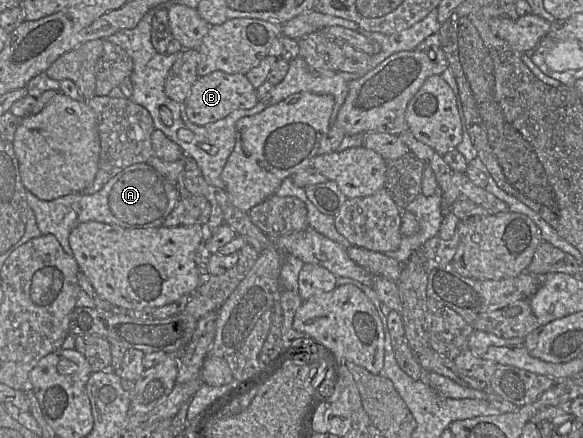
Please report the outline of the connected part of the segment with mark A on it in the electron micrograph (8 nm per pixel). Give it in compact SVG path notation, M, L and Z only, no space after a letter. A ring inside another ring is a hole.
M146 163L133 164L112 177L94 194L72 193L50 201L37 198L26 190L27 203L33 210L42 235L56 237L66 254L73 257L69 245L70 232L79 224L96 221L119 225L127 229L146 229L163 225L172 212L181 193L176 185Z

